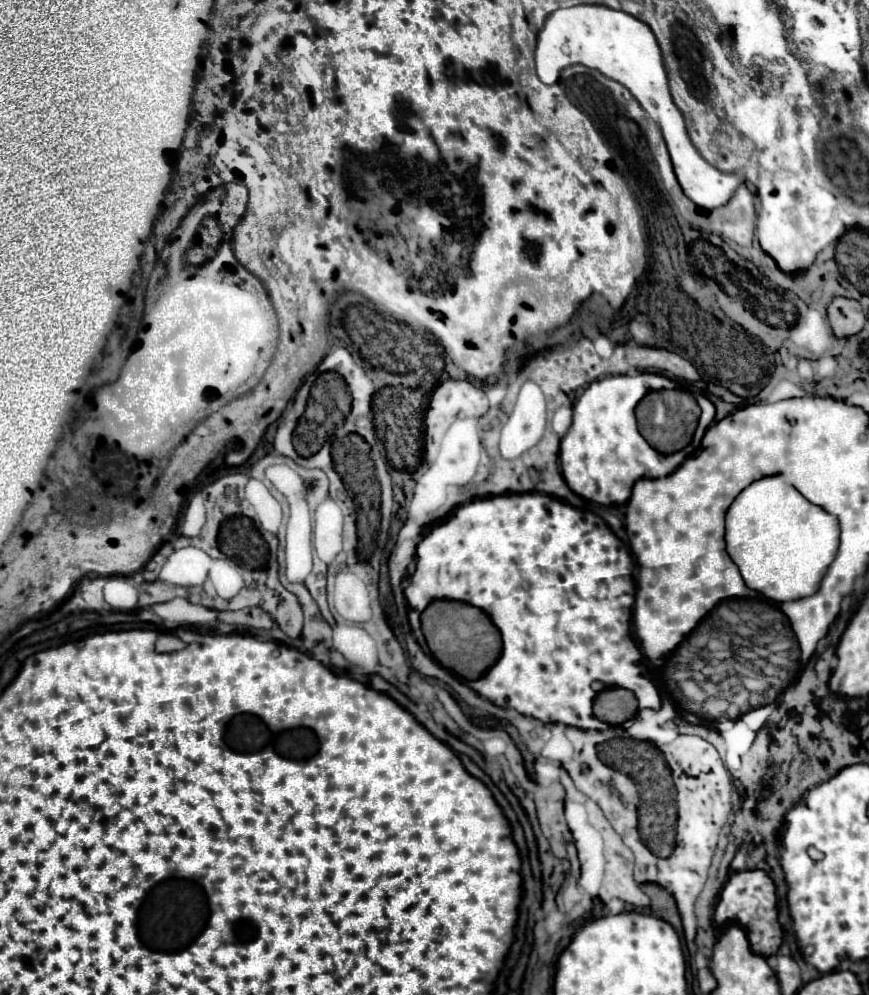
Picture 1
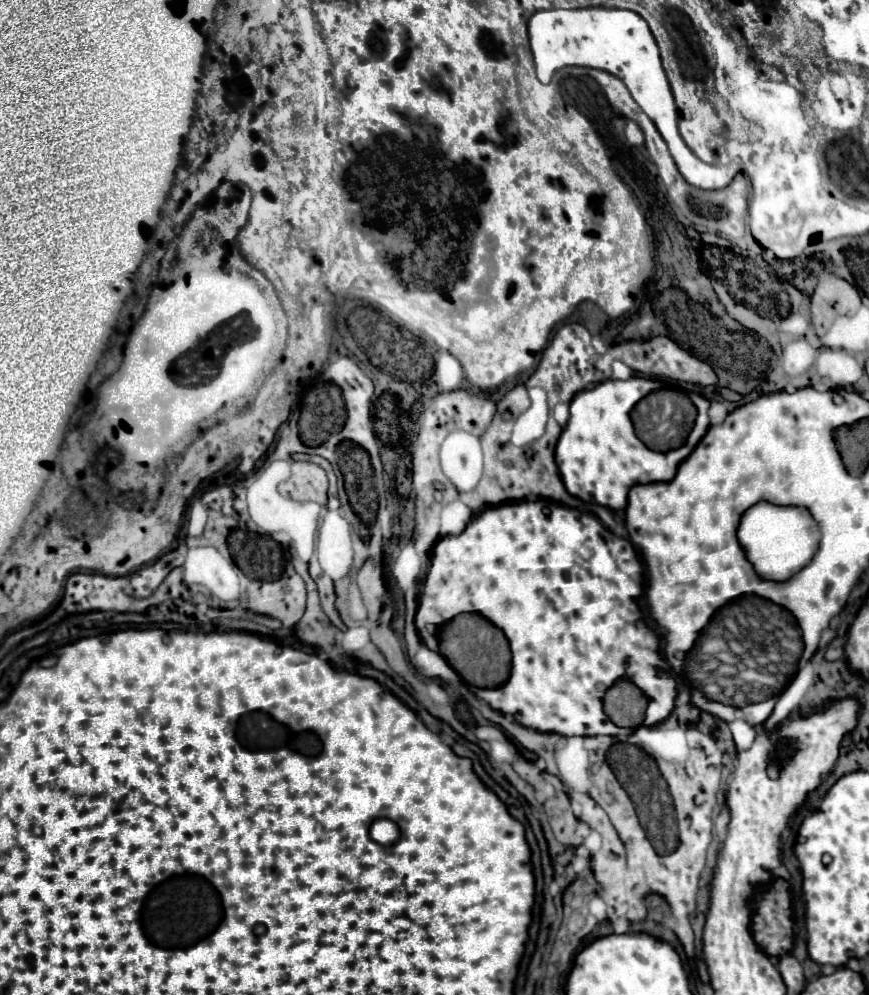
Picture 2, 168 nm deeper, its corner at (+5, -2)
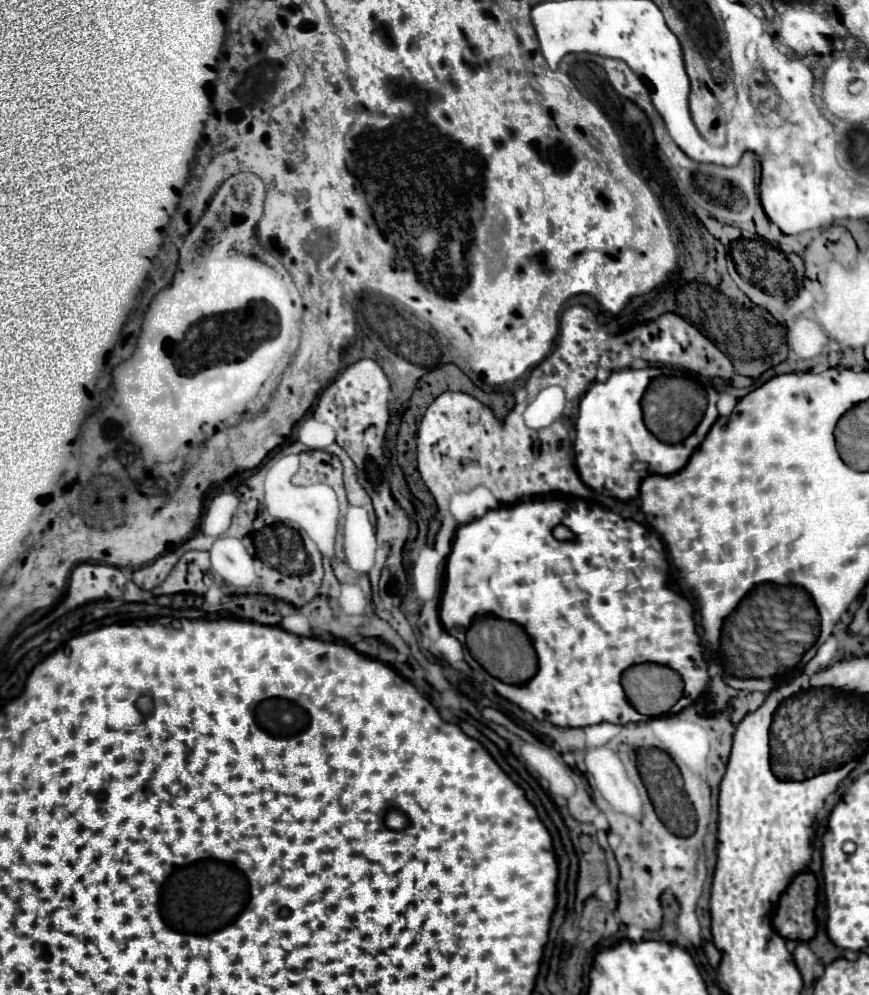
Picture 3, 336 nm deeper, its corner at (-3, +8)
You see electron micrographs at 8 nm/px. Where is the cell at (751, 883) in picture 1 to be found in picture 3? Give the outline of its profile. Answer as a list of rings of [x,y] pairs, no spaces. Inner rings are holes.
[[[801,872],[793,878],[781,896],[781,906],[773,916],[777,932],[787,940],[811,940],[817,930],[817,878],[811,872]]]

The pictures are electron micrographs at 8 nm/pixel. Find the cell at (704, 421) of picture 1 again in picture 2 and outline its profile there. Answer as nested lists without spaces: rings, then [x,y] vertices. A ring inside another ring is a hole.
[[[633,376],[629,380],[607,380],[607,382],[601,382],[601,384],[595,384],[591,388],[585,388],[581,390],[569,404],[569,422],[567,426],[563,428],[561,432],[561,438],[557,442],[557,448],[555,448],[555,460],[557,460],[557,466],[559,466],[559,472],[561,472],[561,480],[567,488],[569,494],[581,498],[583,502],[595,502],[595,504],[601,504],[605,508],[611,508],[611,510],[623,510],[627,506],[627,492],[631,486],[635,484],[649,484],[649,482],[669,482],[673,480],[673,476],[677,474],[677,468],[679,464],[693,452],[693,448],[697,446],[697,442],[705,436],[707,428],[710,426],[709,414],[707,410],[710,407],[710,401],[707,398],[703,398],[702,395],[692,392],[692,402],[697,408],[697,418],[695,420],[693,430],[691,434],[687,436],[687,442],[685,446],[677,448],[677,450],[671,450],[667,454],[663,452],[653,452],[649,450],[633,432],[633,424],[631,424],[631,418],[629,418],[629,412],[631,408],[643,398],[647,396],[649,392],[653,390],[659,390],[663,384],[659,380],[653,380],[653,378],[643,378],[643,376]]]

